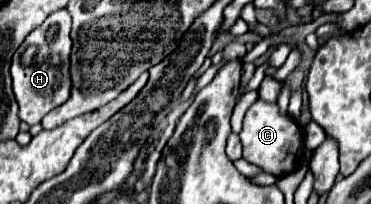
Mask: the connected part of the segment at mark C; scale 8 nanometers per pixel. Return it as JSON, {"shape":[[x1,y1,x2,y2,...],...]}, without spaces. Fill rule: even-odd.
{"shape":[[258,99,246,111,240,139,244,145,244,159,260,165,266,173,282,177,282,175,286,175,298,167,296,163,300,161,298,151,302,147,302,129,292,117,280,115,278,105,274,105,274,103,266,103,266,101]]}

